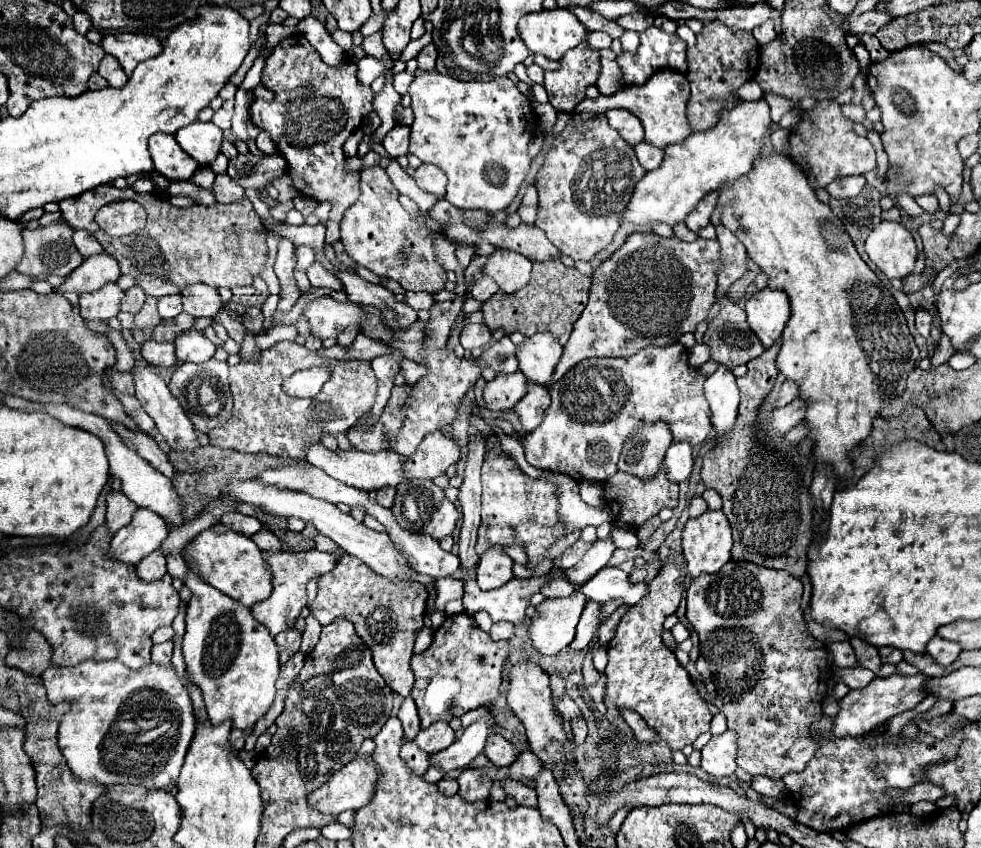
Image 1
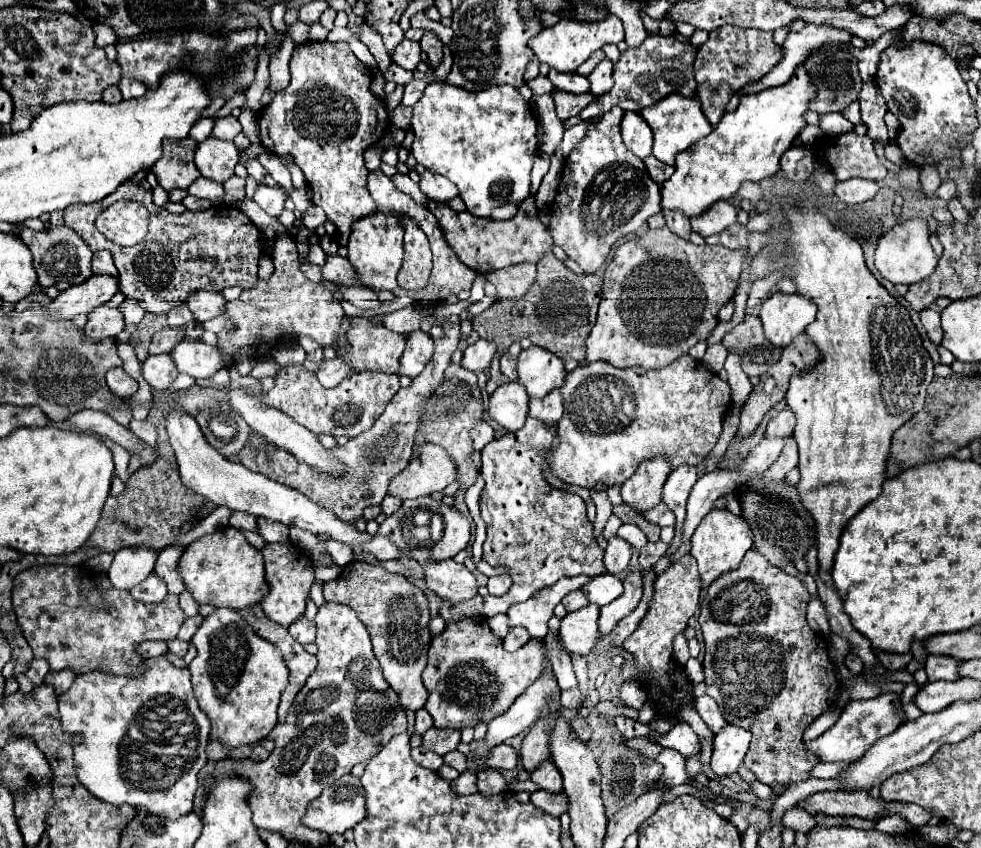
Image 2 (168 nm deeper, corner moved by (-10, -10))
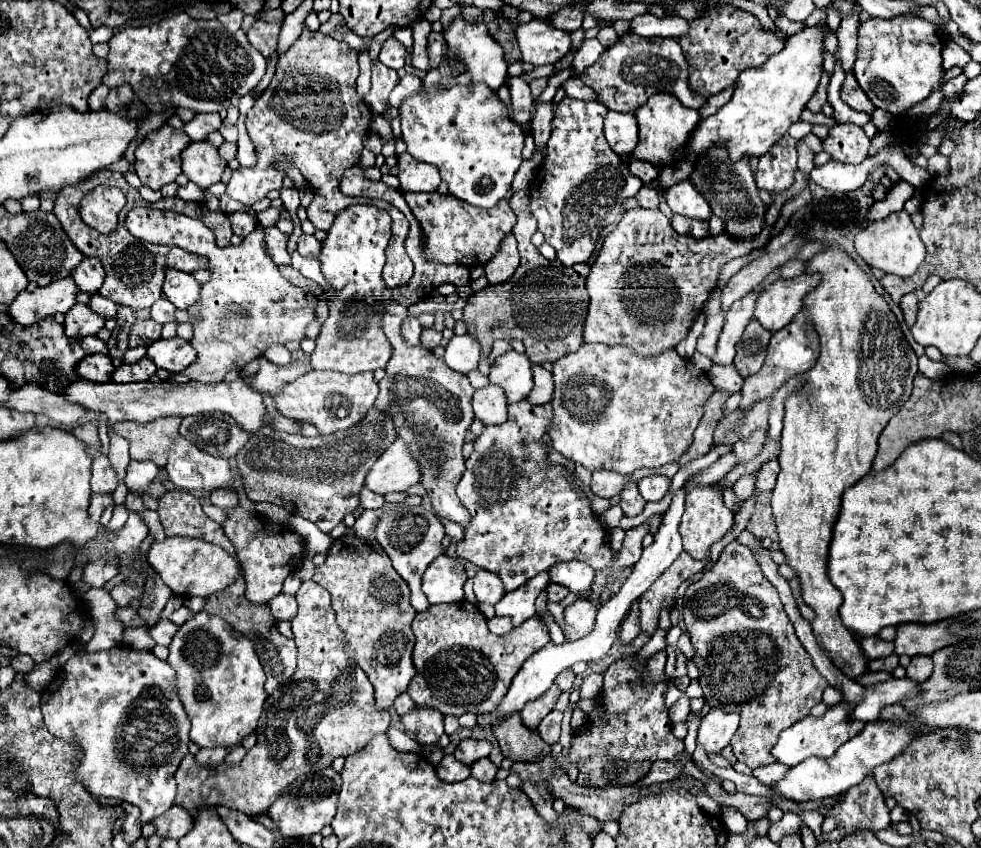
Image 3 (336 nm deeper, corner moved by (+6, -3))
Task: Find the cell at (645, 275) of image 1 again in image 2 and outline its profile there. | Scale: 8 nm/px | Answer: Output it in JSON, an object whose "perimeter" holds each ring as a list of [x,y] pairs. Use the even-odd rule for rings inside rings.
{"perimeter":[[[666,226],[656,230],[648,228],[642,236],[626,240],[616,248],[614,258],[604,272],[598,318],[586,340],[586,362],[606,360],[618,368],[664,368],[688,354],[688,350],[706,340],[718,324],[718,310],[734,296],[746,256],[748,248],[728,250],[720,244],[696,246],[690,240],[672,234]]]}

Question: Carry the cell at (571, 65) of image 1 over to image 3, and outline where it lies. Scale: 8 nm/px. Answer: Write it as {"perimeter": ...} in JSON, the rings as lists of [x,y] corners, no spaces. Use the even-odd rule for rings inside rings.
{"perimeter":[[[538,103],[536,113],[532,117],[532,131],[536,147],[544,147],[550,137],[552,127],[552,103]]]}

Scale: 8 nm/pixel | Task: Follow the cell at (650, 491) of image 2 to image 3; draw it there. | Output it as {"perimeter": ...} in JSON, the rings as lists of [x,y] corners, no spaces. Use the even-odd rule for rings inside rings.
{"perimeter":[[[628,481],[628,485],[624,485],[618,505],[622,507],[626,517],[636,517],[636,515],[640,515],[644,511],[646,501],[644,501],[644,497],[640,497],[636,481]]]}

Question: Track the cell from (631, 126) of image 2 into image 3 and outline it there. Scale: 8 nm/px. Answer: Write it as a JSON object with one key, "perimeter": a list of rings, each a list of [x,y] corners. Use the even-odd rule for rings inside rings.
{"perimeter":[[[608,111],[604,119],[604,135],[618,155],[630,155],[638,143],[638,125],[632,113]]]}

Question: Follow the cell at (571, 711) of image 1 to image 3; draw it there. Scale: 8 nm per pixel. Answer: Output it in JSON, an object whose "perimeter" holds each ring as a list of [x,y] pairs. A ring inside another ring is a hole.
{"perimeter":[[[572,669],[562,671],[562,673],[556,677],[556,685],[558,685],[562,691],[570,691],[570,689],[574,687],[574,673],[572,673]]]}

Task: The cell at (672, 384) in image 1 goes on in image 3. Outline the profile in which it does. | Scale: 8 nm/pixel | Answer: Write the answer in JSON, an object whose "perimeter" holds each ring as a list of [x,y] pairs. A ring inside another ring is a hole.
{"perimeter":[[[580,345],[578,351],[560,357],[552,369],[554,375],[554,417],[548,427],[550,447],[562,453],[568,461],[580,463],[590,471],[608,469],[620,475],[630,475],[636,469],[658,469],[666,463],[678,461],[692,445],[694,431],[704,413],[704,403],[712,397],[714,387],[706,373],[694,367],[676,353],[666,349],[656,357],[642,357],[628,351],[628,347],[608,345]]]}

